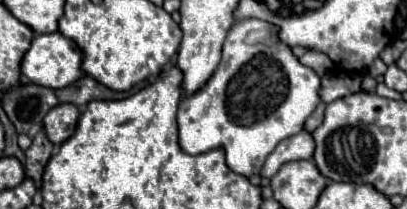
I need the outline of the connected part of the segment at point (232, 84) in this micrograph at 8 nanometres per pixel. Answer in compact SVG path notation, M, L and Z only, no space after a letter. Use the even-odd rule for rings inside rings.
M243 18L233 24L233 28L227 34L223 60L209 78L209 82L197 90L195 94L183 96L179 102L177 122L179 122L179 144L187 154L203 154L207 150L213 150L217 146L225 148L227 166L245 178L259 174L265 158L275 150L275 146L289 138L299 134L305 128L305 120L311 116L311 112L321 102L319 90L321 90L321 78L315 74L313 68L303 66L299 58L291 52L287 44L283 44L277 36L279 28L271 22L263 22L259 18ZM251 32L269 34L267 40L255 42L251 38Z

